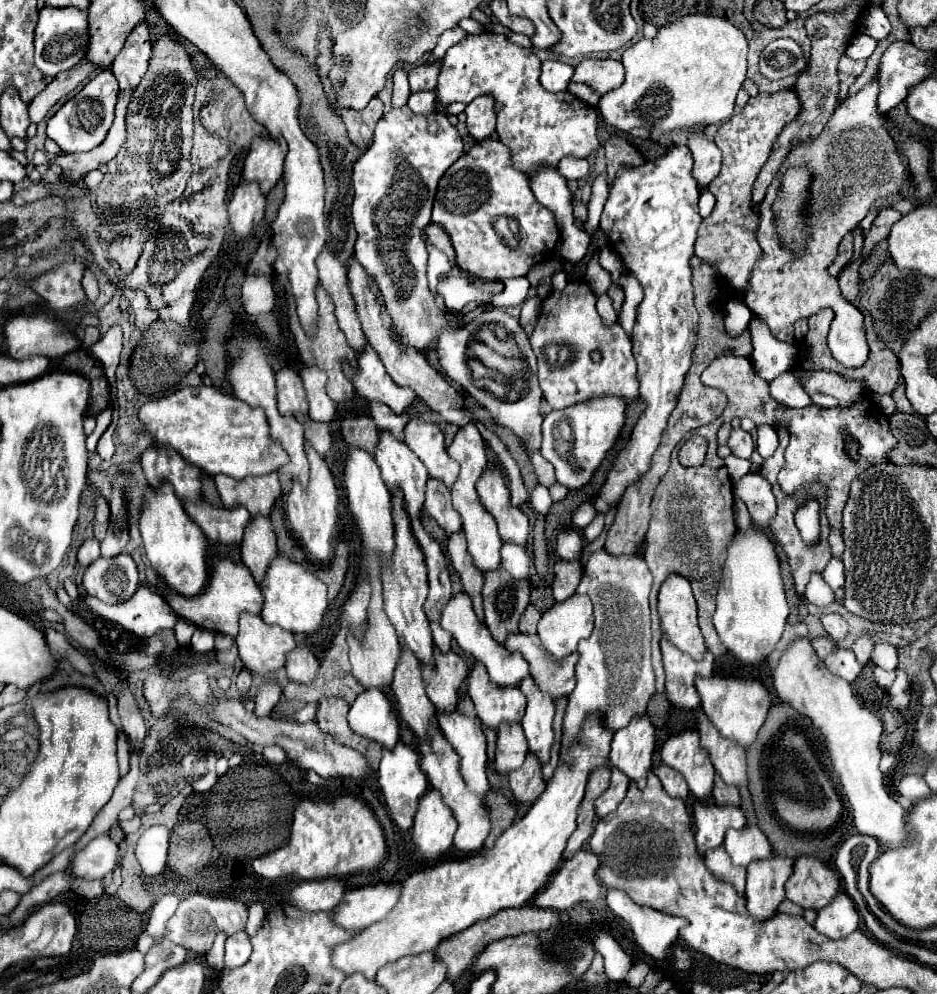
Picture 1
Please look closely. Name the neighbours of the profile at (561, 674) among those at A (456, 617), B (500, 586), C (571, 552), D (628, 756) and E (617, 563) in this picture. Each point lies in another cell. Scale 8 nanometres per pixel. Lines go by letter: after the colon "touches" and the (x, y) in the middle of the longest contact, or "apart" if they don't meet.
A: touches (522, 657)
B: touches (509, 635)
C: apart
D: apart
E: touches (574, 673)

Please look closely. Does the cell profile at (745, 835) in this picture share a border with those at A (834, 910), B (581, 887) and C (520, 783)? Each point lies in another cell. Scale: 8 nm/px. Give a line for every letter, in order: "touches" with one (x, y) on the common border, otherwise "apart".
A: apart
B: apart
C: apart

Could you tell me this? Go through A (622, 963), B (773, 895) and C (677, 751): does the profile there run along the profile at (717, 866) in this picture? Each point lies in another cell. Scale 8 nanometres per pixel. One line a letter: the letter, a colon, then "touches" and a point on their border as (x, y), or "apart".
A: apart
B: touches (745, 881)
C: apart

